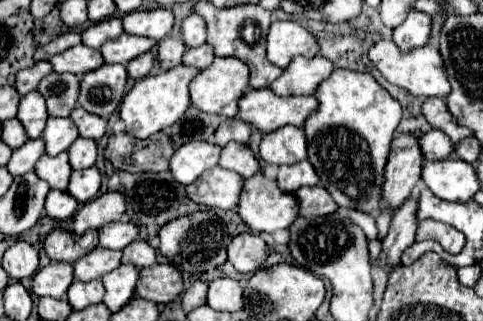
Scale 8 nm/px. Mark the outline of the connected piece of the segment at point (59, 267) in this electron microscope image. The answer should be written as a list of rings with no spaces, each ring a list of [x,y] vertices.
[[[51,262],[33,276],[31,290],[37,296],[63,298],[71,282],[73,282],[73,266],[67,262]]]

